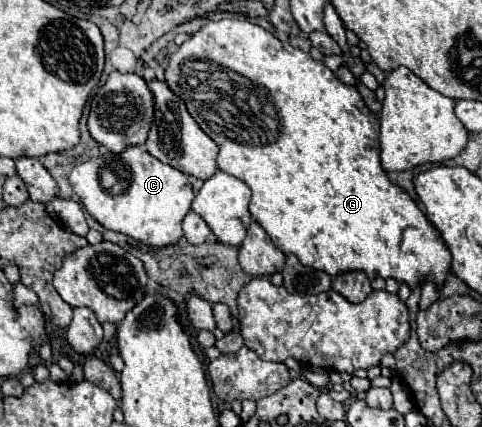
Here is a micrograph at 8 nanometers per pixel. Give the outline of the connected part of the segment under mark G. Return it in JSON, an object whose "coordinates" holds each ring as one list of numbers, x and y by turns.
{"coordinates":[[231,17,219,21,207,21,197,33,193,33,169,59,169,65,165,69,163,81,171,87,171,91,181,97,187,105,187,111,197,121,197,125,219,145,219,157,217,165,221,171,245,181,251,189,251,203,249,213,251,217,267,231,267,235,273,239,273,243,283,253,293,253,299,257,301,263,307,263,309,267,315,267,319,271,325,271,327,275,335,277,343,271,365,271,369,279,383,277,395,277,399,283,407,283,411,287,419,285,423,279,433,279,439,287,443,285,449,269,451,269,451,255,445,247,443,239,435,231,435,227,429,223,429,219,423,215,423,211,415,205,415,201,399,187,393,185,383,171,379,163,379,123,375,121,373,113,363,103,359,91,353,85,345,85,337,79,337,75,323,63,311,59,309,53,291,47,289,43,281,43,273,33,265,31,263,27,251,23,247,19]]}

